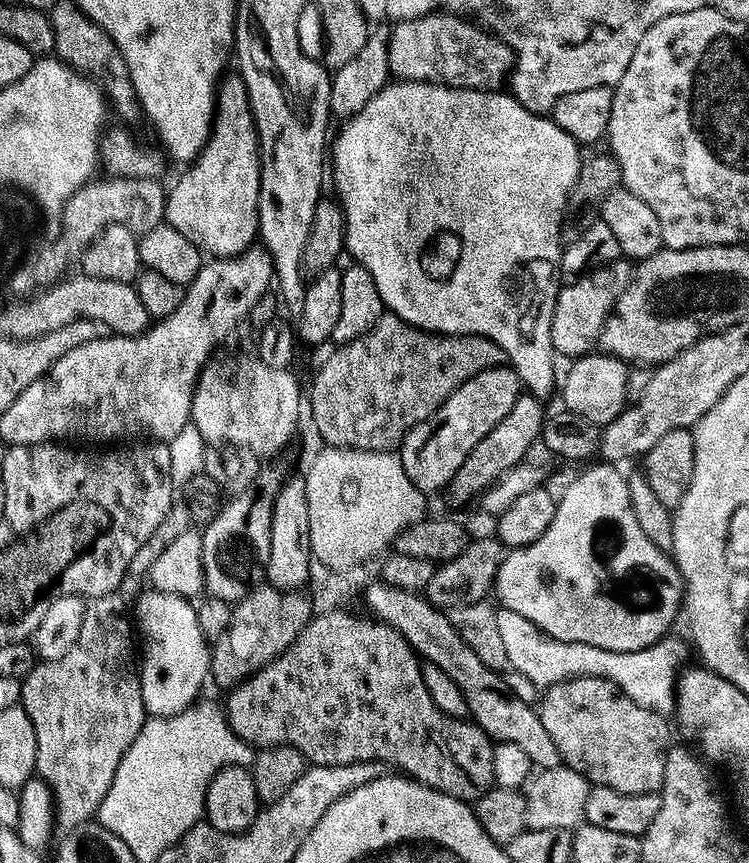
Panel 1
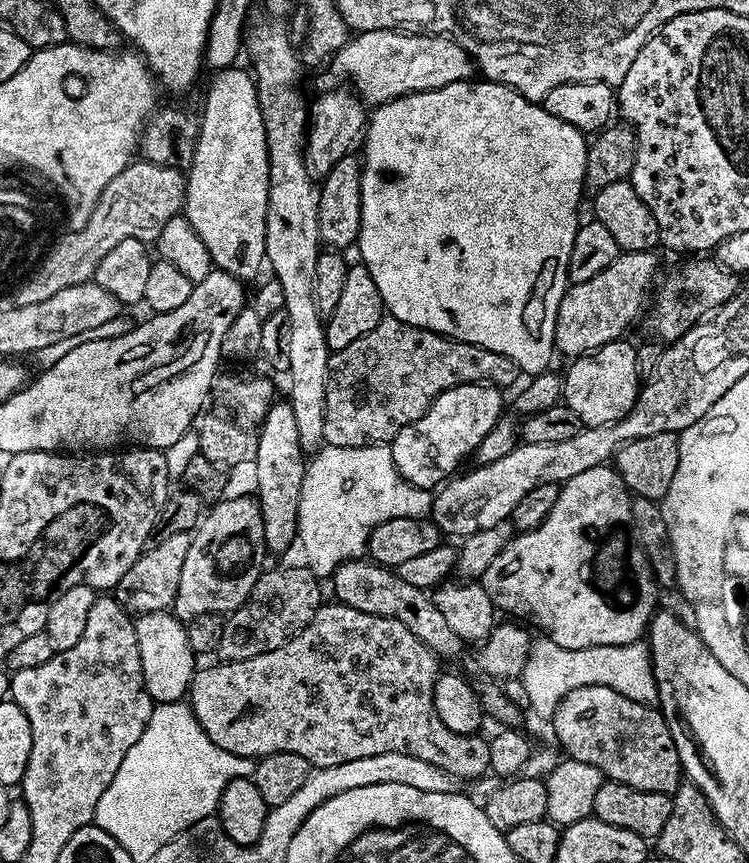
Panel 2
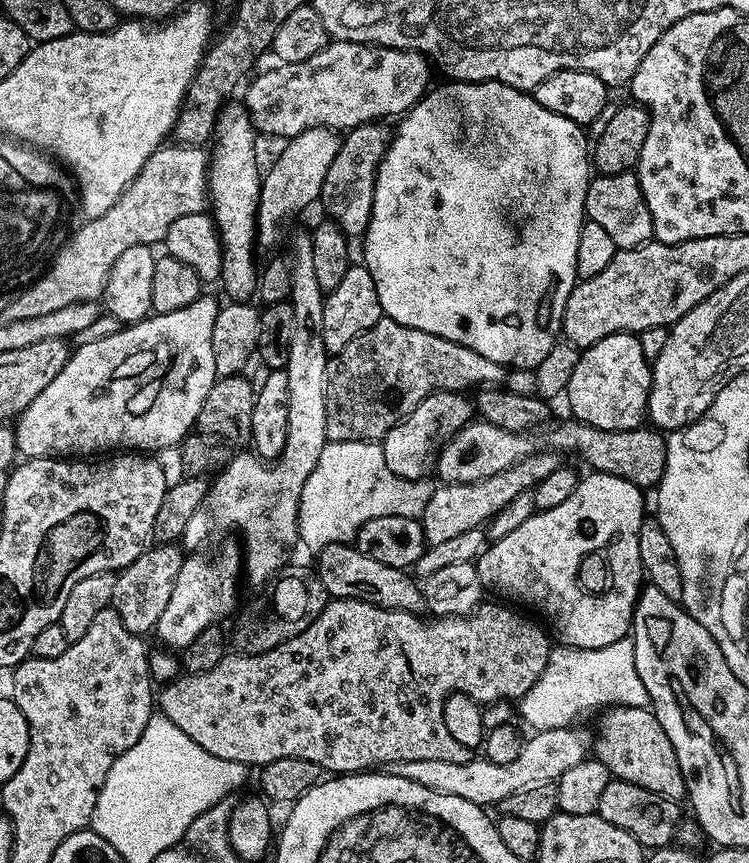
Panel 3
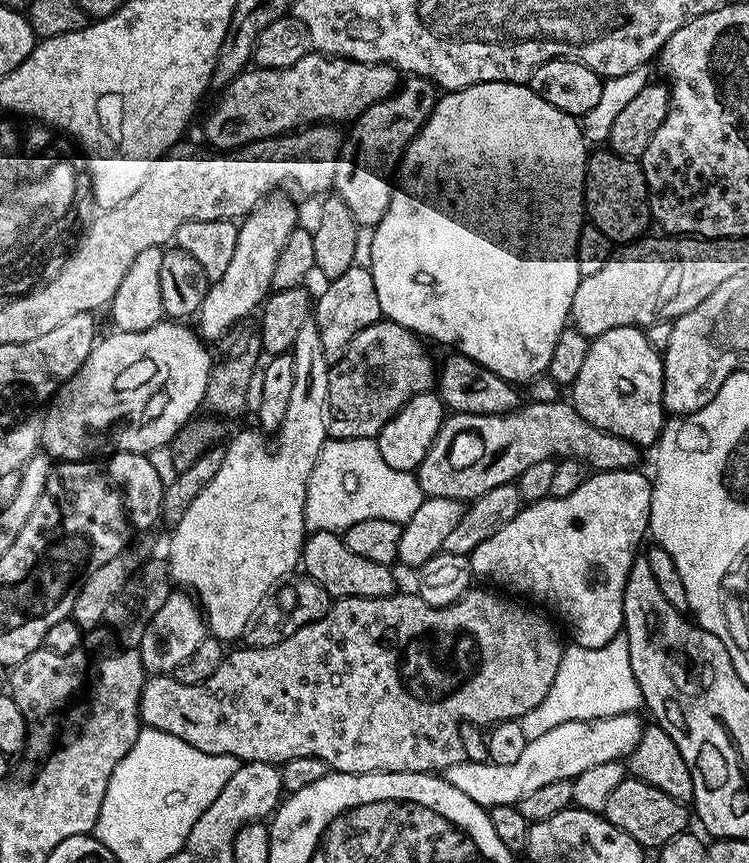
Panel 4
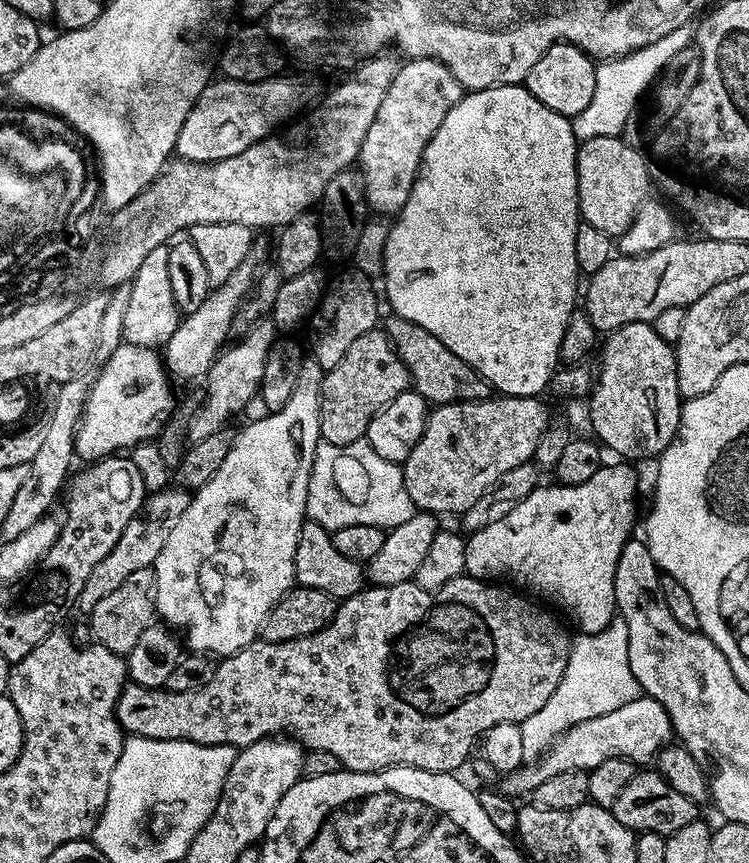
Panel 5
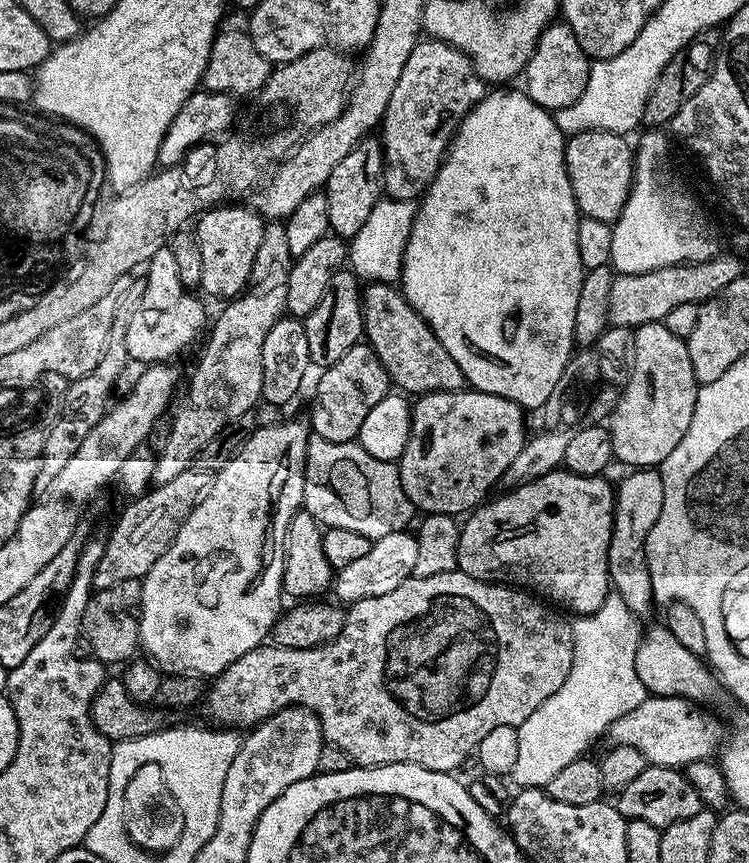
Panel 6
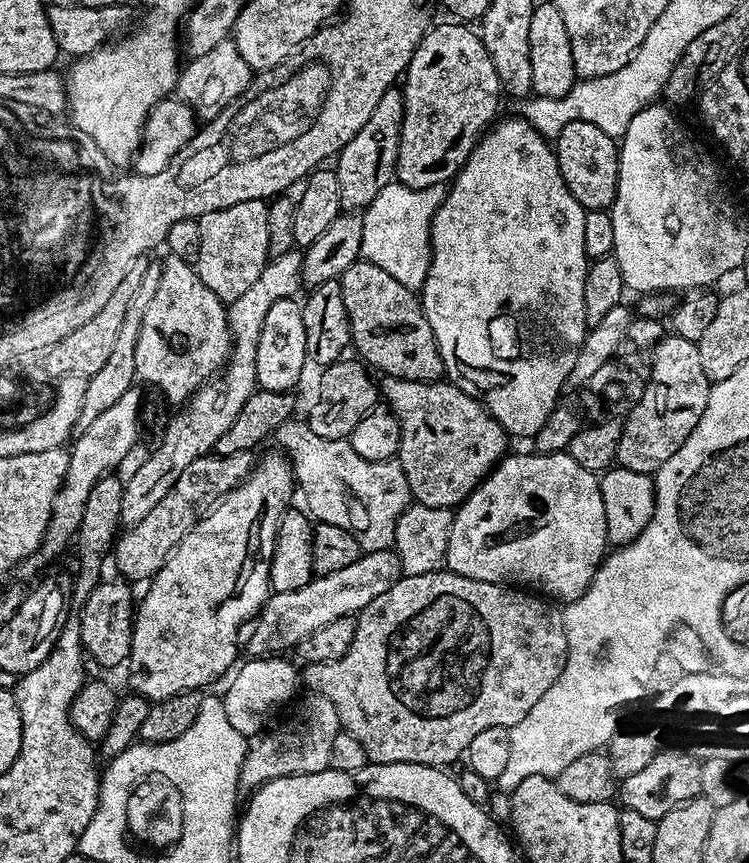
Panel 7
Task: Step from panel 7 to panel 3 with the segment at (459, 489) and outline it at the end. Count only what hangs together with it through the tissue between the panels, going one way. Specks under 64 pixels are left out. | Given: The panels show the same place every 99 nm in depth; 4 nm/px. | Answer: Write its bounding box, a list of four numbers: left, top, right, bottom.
[434,418,667,490]

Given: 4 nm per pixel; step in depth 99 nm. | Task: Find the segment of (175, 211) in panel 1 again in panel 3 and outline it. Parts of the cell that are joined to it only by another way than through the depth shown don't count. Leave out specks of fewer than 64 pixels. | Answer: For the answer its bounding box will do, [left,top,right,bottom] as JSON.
[208,102,262,303]

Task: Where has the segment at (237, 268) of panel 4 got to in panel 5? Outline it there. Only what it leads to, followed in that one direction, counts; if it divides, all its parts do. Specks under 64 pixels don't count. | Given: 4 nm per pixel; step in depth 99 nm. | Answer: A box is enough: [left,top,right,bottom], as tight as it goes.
[162,262,254,380]

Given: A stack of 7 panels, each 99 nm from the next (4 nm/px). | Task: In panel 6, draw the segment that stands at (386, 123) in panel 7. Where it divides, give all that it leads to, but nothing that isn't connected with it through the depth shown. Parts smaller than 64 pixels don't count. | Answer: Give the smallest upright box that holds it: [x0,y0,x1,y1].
[322,134,384,238]

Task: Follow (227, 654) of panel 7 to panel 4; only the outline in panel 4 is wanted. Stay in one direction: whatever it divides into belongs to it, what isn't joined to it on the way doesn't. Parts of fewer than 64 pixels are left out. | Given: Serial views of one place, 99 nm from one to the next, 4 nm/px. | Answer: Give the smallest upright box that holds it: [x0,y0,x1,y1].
[166,318,330,642]

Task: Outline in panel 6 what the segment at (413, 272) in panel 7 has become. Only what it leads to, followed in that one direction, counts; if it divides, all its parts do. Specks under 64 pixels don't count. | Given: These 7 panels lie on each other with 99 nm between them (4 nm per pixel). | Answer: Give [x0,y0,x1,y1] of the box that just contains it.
[347,198,417,284]

